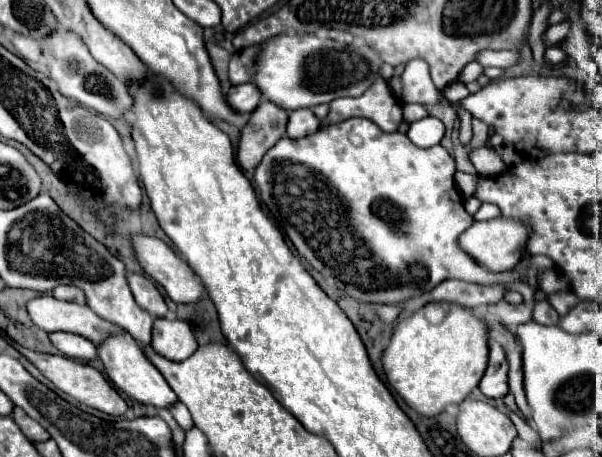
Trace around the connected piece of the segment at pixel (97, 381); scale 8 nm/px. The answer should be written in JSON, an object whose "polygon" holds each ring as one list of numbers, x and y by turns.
{"polygon":[[18,347,54,385,68,385,68,391,78,391,78,397,84,397,84,403,88,407,94,407,102,413,108,413,108,415,124,415,128,405,126,401,120,397,120,393,106,381,106,377,92,365,86,365,86,363,78,363,78,361,72,361,68,357,62,357,62,355,50,355,50,353,34,353,30,349,24,349,24,347]]}

